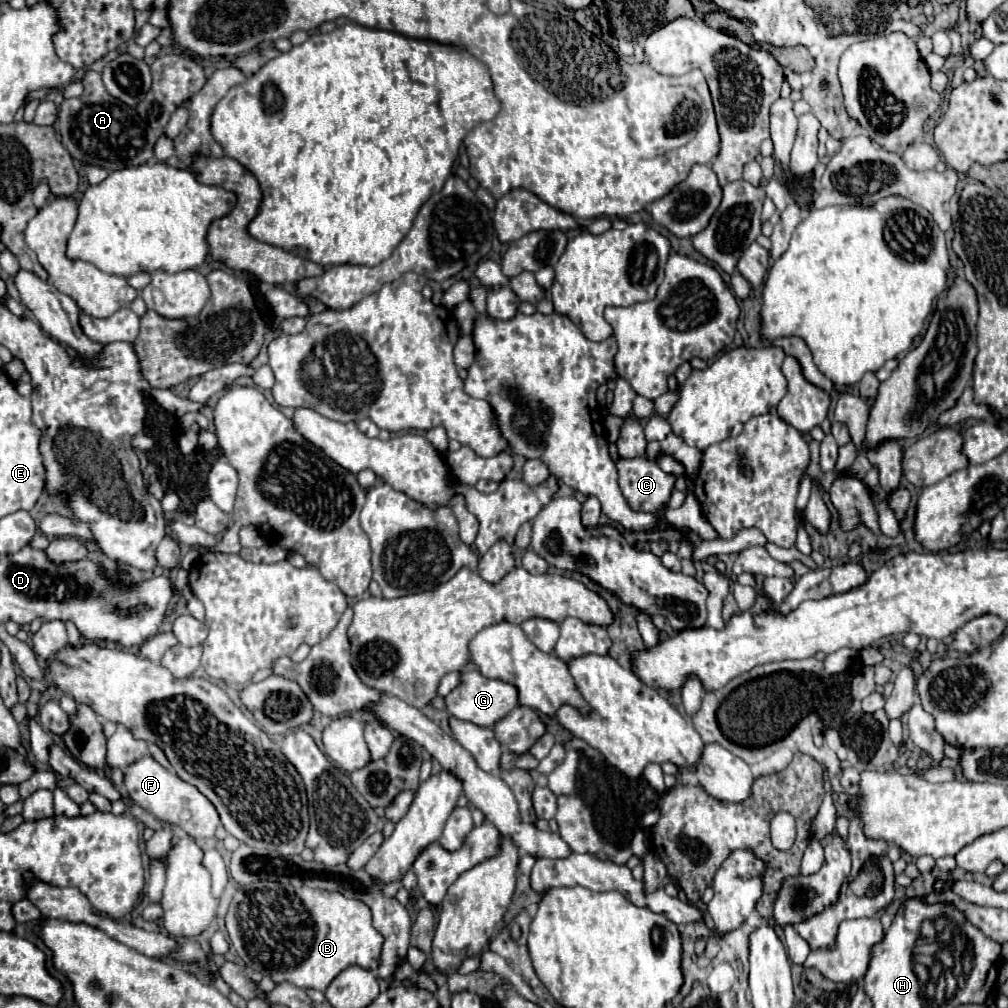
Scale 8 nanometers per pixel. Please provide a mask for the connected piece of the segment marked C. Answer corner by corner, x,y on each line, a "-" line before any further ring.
645,456
617,458
615,466
621,492
633,510
657,514
667,506
677,480
673,474
663,472
657,462

